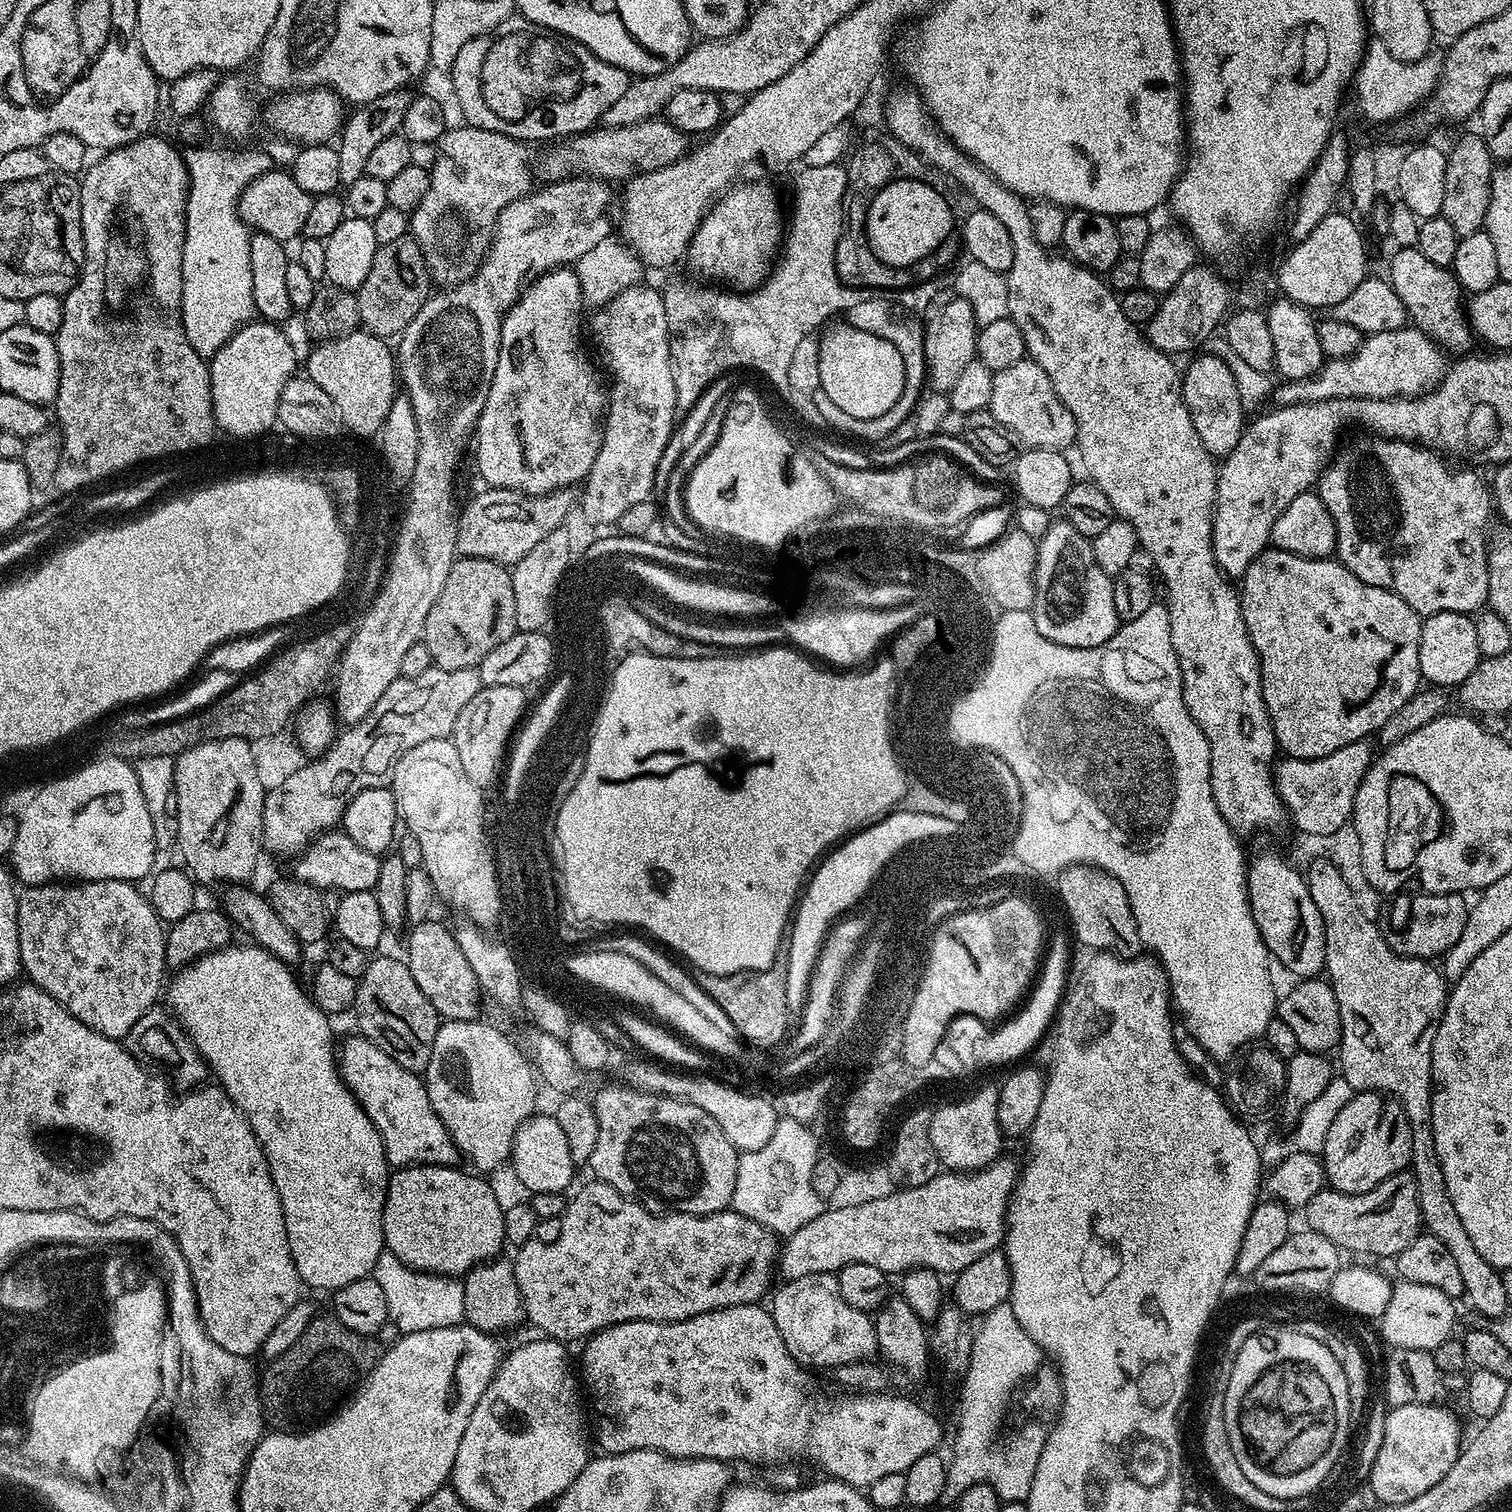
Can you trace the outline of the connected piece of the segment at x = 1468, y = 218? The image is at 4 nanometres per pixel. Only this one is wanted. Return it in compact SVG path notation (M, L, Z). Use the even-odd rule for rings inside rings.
M1478 134L1464 136L1450 148L1446 162L1446 194L1442 197L1440 215L1450 222L1450 226L1454 226L1460 237L1479 232L1484 227L1486 210L1490 206L1493 171L1490 150L1486 150L1486 142L1482 142Z

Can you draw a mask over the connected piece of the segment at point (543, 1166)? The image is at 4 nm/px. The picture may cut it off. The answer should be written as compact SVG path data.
M533 1114L526 1122L522 1122L522 1126L518 1126L512 1143L510 1165L522 1181L525 1193L567 1193L573 1187L572 1175L578 1172L578 1168L570 1158L570 1146L566 1143L566 1133L562 1131L562 1126L558 1126L555 1115L540 1115Z

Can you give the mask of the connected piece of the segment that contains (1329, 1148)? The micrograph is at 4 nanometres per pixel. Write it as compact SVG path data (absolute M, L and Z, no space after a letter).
M1356 1092L1331 1122L1324 1139L1322 1163L1327 1187L1342 1194L1366 1194L1403 1171L1412 1157L1412 1127L1404 1107L1379 1092Z

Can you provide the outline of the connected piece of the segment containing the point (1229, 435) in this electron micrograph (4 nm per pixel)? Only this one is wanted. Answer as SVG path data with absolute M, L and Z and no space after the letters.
M1223 355L1200 356L1192 360L1182 372L1184 382L1184 404L1190 410L1190 418L1194 422L1194 430L1198 430L1198 438L1202 438L1202 446L1213 458L1223 458L1238 446L1238 438L1242 438L1246 427L1246 413L1242 406L1242 398L1238 398L1238 385L1230 366Z

